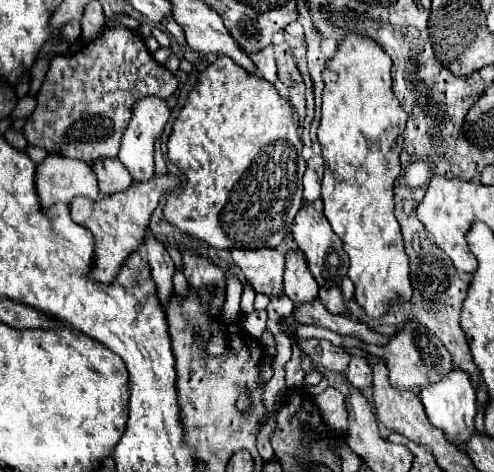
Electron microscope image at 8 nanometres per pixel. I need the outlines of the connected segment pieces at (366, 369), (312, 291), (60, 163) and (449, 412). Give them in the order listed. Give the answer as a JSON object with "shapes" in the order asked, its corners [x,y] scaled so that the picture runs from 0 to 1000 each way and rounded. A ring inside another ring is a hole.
{"shapes":[[[[715,758],[715,763],[706,767],[702,805],[706,805],[723,826],[747,822],[747,818],[751,818],[751,797],[755,797],[755,784],[751,784],[751,775],[743,771],[739,758]]],[[[609,534],[581,538],[573,602],[577,602],[577,623],[601,644],[634,640],[634,631],[646,627],[646,602],[630,585]]],[[[95,331],[75,352],[71,394],[87,445],[99,445],[115,428],[140,432],[152,415],[172,415],[180,424],[200,419],[188,356],[172,343],[123,331]]],[[[917,784],[909,797],[901,797],[897,805],[889,805],[885,814],[872,814],[864,822],[852,826],[848,835],[864,886],[872,894],[877,907],[889,907],[901,928],[909,928],[909,936],[917,936],[929,953],[941,949],[941,941],[949,936],[949,928],[962,919],[962,877],[966,877],[966,847],[962,847],[962,822],[953,814],[953,801],[945,788],[925,788]]]]}

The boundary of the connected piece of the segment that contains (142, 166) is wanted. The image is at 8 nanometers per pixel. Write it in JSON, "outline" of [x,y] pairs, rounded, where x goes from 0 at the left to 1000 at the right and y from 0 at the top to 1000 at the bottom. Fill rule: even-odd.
{"outline":[[[289,208],[269,225],[269,250],[249,284],[241,339],[257,352],[269,381],[302,381],[314,373],[314,297],[330,284],[342,254],[342,225],[326,208]]]}

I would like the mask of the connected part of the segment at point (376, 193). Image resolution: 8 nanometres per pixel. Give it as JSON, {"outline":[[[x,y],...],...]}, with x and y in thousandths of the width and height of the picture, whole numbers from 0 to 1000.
{"outline":[[[706,72],[654,148],[654,242],[642,280],[658,339],[658,369],[650,381],[658,458],[706,538],[711,564],[702,585],[719,602],[719,640],[751,674],[771,674],[796,640],[820,640],[832,631],[828,542],[820,538],[812,479],[796,453],[796,394],[812,364],[808,326],[816,322],[816,271],[824,242],[812,233],[812,216],[791,191],[791,140],[791,123],[763,89],[743,76]]]}

